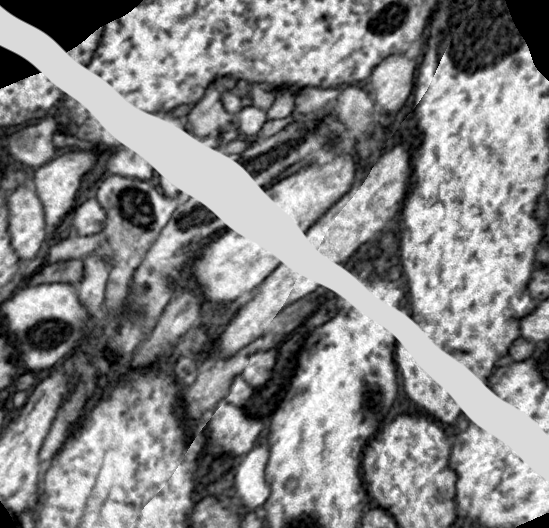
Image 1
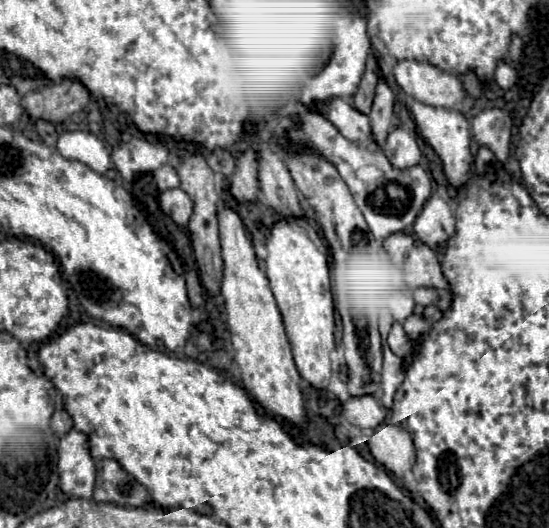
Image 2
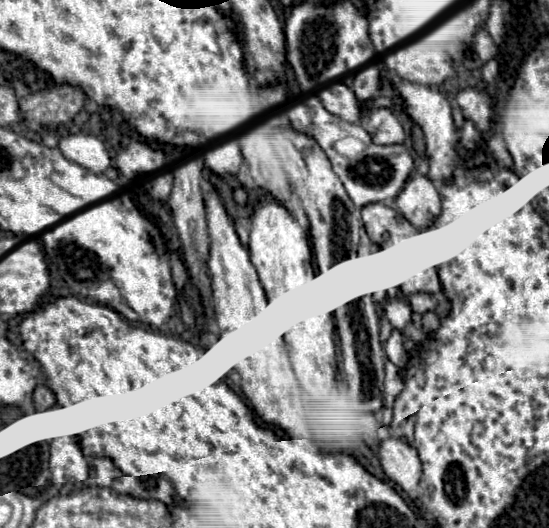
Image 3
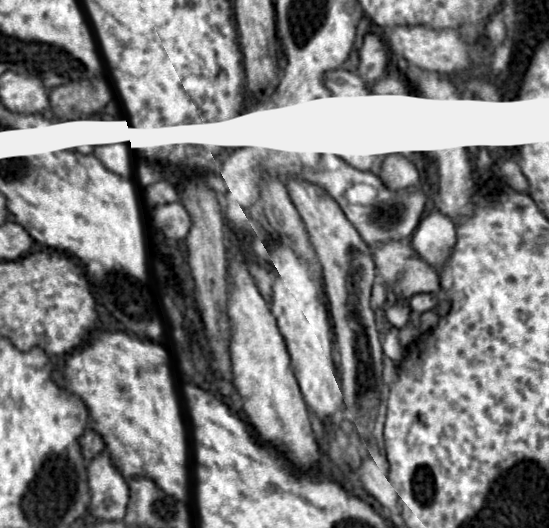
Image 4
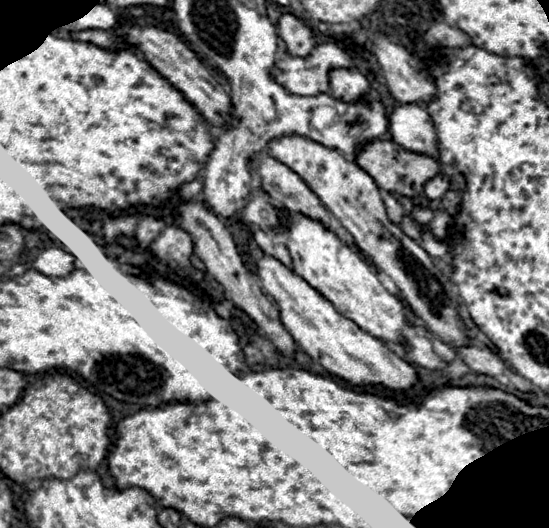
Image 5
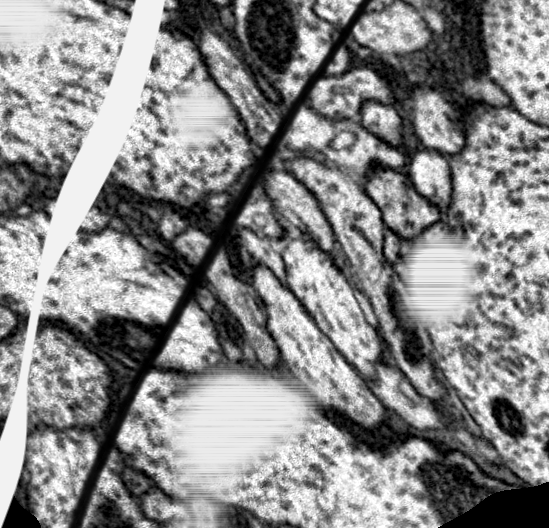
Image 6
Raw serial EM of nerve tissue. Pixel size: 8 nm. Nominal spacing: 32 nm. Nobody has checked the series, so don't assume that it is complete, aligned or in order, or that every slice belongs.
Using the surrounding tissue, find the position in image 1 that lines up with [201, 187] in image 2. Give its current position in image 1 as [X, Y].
[218, 378]

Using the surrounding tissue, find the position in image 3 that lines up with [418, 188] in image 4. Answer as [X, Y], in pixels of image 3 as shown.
[404, 150]

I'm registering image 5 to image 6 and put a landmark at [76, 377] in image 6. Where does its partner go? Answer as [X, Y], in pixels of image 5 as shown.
[78, 423]

